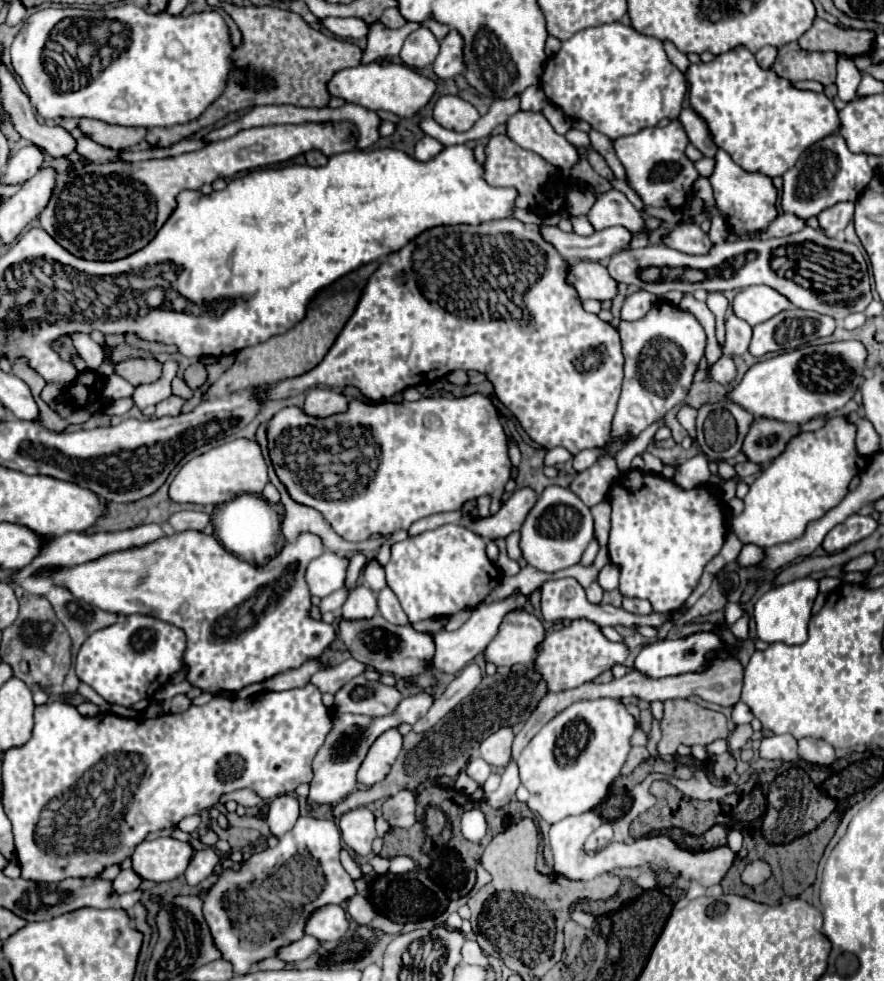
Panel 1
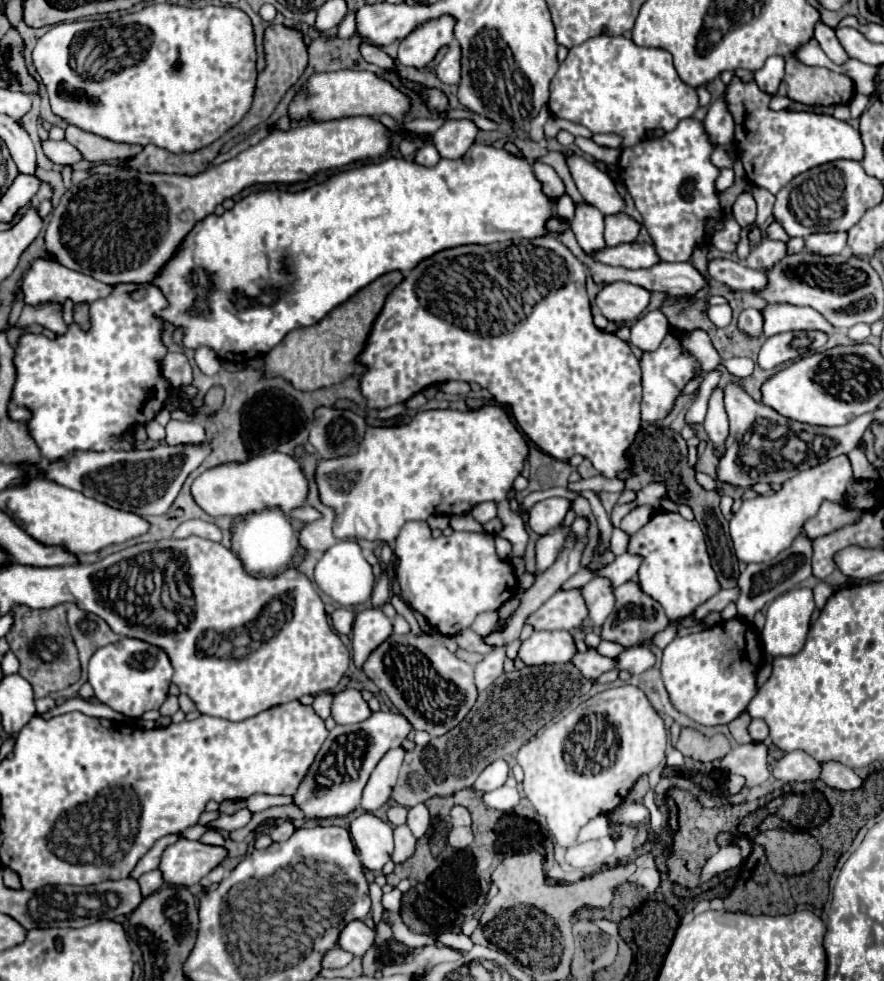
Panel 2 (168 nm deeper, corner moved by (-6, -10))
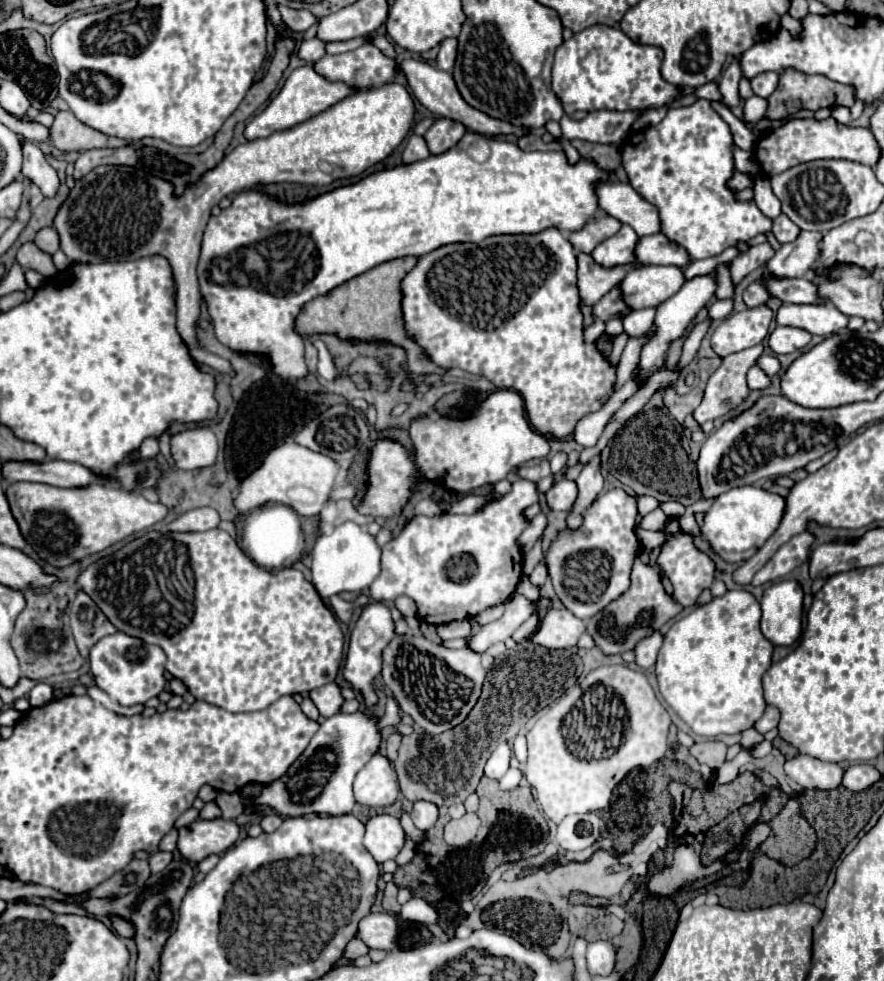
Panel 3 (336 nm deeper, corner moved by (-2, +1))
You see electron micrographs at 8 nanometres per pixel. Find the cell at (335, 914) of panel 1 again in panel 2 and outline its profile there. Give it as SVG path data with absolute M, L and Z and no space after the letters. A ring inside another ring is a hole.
M353 920L351 924L347 924L347 928L343 928L343 936L339 936L339 946L355 956L363 956L375 946L375 930L361 920Z

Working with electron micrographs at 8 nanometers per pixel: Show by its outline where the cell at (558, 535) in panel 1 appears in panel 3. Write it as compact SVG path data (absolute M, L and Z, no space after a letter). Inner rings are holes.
M539 561L539 565L537 565L537 567L533 569L533 573L529 575L529 579L531 579L533 585L543 587L543 583L545 583L545 579L547 579L547 567L545 567L543 561Z

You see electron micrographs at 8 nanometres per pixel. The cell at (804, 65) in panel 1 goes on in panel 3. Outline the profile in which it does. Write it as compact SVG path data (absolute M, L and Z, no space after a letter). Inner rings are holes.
M783 69L779 87L769 97L769 109L765 117L787 121L799 109L817 111L821 107L837 107L837 105L851 107L853 103L855 103L855 89L851 89L851 85L839 85L837 81L831 81L829 77L823 77L823 75L807 75L807 73L799 73L797 69Z

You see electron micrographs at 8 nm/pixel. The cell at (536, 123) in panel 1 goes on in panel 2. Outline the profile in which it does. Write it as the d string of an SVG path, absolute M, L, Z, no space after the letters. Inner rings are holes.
M567 156L567 164L585 202L601 210L605 216L625 210L625 200L619 196L613 180L605 172L581 156Z

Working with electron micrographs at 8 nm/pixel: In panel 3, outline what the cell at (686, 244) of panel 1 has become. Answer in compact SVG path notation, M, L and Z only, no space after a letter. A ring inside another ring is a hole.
M773 273L761 275L763 285L767 285L767 291L781 299L783 303L815 303L819 301L815 295L815 285L807 279L789 279L789 277L775 277Z

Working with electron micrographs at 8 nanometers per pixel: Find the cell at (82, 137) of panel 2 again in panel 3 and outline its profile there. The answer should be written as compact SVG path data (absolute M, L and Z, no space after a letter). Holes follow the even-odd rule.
M59 111L51 125L51 141L61 151L89 151L109 147L109 137L83 125L71 111Z

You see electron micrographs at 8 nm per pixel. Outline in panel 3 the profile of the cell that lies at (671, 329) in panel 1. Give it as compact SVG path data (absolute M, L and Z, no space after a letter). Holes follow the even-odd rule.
M763 355L757 360L757 365L768 375L773 376L780 370L780 362L775 356Z

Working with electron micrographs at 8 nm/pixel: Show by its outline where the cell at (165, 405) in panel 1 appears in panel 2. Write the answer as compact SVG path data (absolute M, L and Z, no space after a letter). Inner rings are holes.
M171 420L167 424L167 444L177 446L177 444L193 444L201 446L205 442L205 430L199 422L181 422L181 420Z

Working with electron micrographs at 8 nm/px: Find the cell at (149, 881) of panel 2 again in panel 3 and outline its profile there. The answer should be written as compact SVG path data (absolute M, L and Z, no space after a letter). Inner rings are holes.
M157 851L157 853L153 853L153 855L149 857L149 867L151 867L153 873L161 873L161 871L171 863L171 859L173 859L171 853L161 853L161 851Z

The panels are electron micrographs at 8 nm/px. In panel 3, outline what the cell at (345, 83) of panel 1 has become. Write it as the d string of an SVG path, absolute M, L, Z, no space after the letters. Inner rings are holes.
M311 63L303 65L303 67L297 67L285 81L283 89L279 91L279 95L269 103L269 107L259 113L245 129L245 137L247 139L259 139L259 137L269 137L271 133L275 131L281 131L281 129L289 129L297 123L303 123L307 121L309 117L329 109L331 105L339 103L341 99L353 95L357 89L351 89L351 85L343 85L343 81L327 81L323 75L315 73L315 67Z

